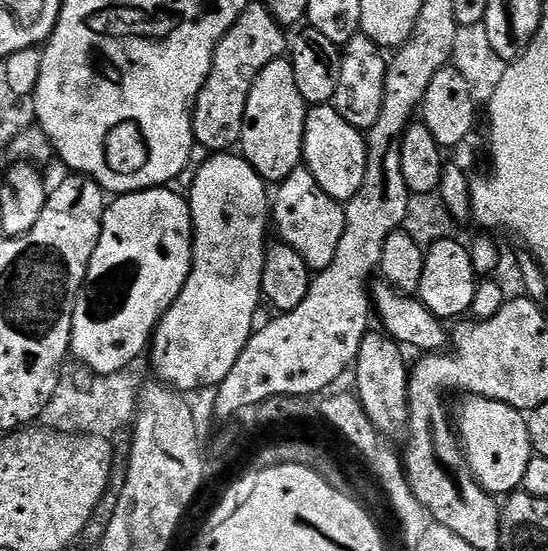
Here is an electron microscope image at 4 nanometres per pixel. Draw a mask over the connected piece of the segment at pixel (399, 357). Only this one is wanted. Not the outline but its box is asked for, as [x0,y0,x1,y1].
[355,332,411,436]

